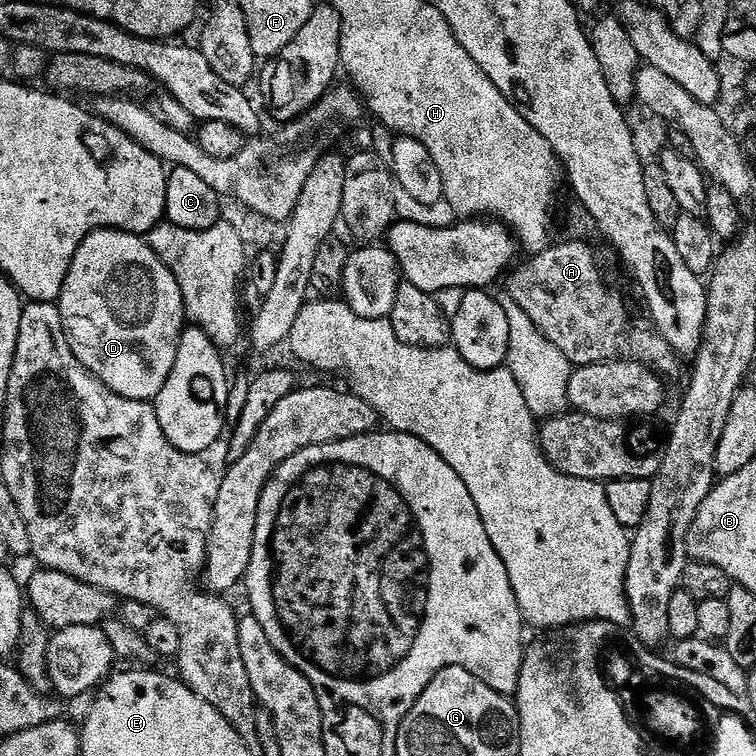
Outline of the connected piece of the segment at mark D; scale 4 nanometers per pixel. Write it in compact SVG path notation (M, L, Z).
M102 228L91 232L78 246L58 301L64 333L82 366L98 377L114 394L131 400L155 401L178 354L180 336L186 327L182 290L174 274L156 257L139 235Z

